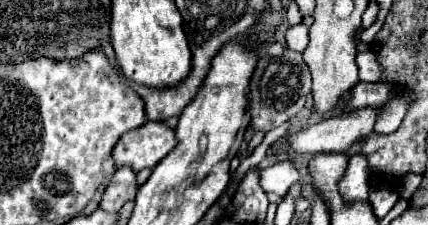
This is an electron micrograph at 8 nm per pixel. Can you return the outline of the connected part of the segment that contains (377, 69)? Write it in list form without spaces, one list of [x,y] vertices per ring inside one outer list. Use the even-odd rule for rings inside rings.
[[[371,50],[357,54],[357,66],[359,66],[359,80],[361,82],[377,82],[381,76],[381,66],[377,64],[377,58]]]

